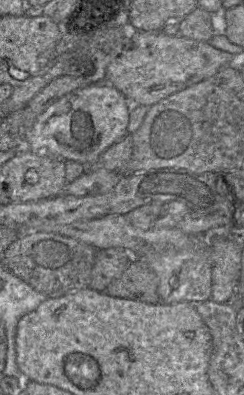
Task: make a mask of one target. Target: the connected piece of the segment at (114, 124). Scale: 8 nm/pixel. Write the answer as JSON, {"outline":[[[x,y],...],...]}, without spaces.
{"outline":[[[107,82],[78,88],[53,102],[37,117],[31,129],[25,131],[23,147],[35,153],[45,153],[89,166],[108,147],[128,134],[132,105]]]}

